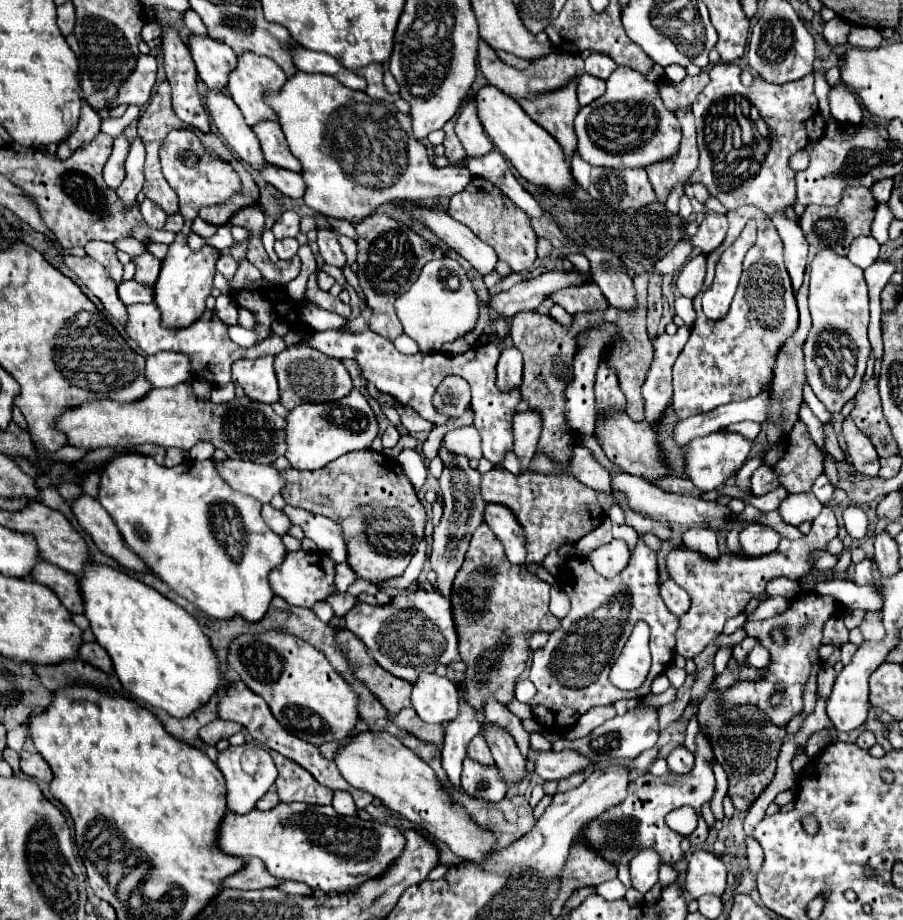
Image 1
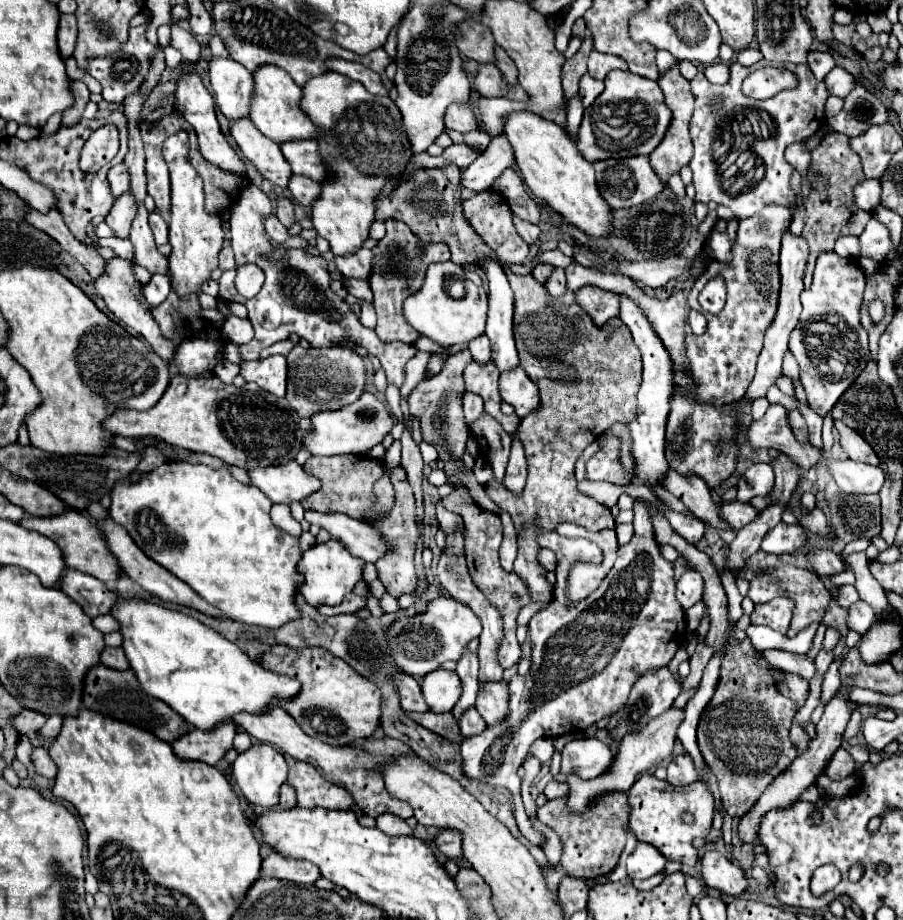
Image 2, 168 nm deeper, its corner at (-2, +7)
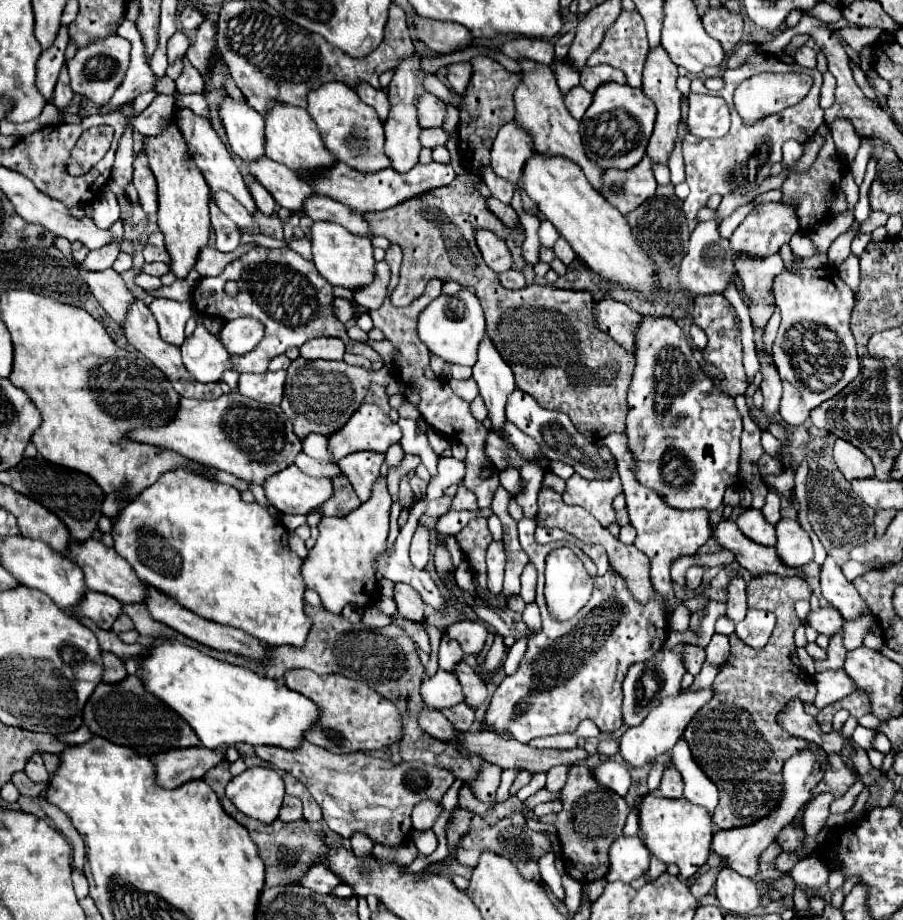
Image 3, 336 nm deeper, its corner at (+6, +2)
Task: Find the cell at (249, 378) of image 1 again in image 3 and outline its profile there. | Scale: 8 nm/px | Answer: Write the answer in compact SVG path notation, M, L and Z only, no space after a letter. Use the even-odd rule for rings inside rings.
M267 371L261 375L241 373L239 377L239 393L265 405L281 403L283 385L285 385L285 371L275 371L275 373Z

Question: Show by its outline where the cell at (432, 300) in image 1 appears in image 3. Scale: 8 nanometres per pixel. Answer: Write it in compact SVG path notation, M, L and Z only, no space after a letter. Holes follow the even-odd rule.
M461 289L461 299L437 297L419 315L417 329L419 329L421 341L427 345L427 349L431 353L437 353L447 363L473 367L473 363L477 361L477 347L479 347L481 339L485 337L485 317L483 317L479 299L471 291Z

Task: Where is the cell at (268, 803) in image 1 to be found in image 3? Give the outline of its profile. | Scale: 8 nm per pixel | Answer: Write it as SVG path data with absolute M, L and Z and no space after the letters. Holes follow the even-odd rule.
M287 795L285 801L283 801L283 809L281 809L279 819L291 823L291 821L297 821L301 817L303 817L303 813L301 813L301 801L297 797L289 797Z

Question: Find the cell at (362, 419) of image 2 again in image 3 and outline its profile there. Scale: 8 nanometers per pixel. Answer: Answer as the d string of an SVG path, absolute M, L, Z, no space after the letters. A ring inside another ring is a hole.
M363 403L357 409L357 413L353 413L353 417L345 423L345 427L329 437L329 451L331 451L331 457L335 461L339 461L345 455L355 453L355 451L385 453L393 443L399 443L399 441L401 441L401 429L399 429L399 425L393 423L389 419L389 415L381 407L377 407L373 403Z

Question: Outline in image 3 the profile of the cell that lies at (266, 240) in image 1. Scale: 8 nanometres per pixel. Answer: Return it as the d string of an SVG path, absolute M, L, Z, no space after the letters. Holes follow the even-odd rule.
M261 159L255 163L247 163L253 177L273 195L273 199L289 209L291 213L301 213L305 199L313 197L315 191L307 181L303 181L297 173L281 163L273 163L271 159Z

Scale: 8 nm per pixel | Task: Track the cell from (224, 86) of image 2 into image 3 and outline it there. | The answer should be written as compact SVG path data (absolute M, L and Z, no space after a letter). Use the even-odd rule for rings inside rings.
M225 97L219 111L231 151L243 161L257 161L265 157L265 119L253 111L245 101L237 103Z

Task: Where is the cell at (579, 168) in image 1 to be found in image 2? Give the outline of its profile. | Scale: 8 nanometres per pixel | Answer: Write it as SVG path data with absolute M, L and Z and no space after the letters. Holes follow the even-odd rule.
M579 96L577 98L573 98L571 102L569 102L569 106L567 106L567 122L569 122L569 138L579 130L579 124L581 124L581 116L583 116L583 104L581 104L581 100L579 100Z

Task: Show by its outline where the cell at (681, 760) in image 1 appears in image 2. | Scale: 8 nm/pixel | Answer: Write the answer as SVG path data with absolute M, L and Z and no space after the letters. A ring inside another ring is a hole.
M677 754L673 762L669 762L667 780L673 786L685 786L697 780L697 768L693 766L693 760L689 758L689 754Z

